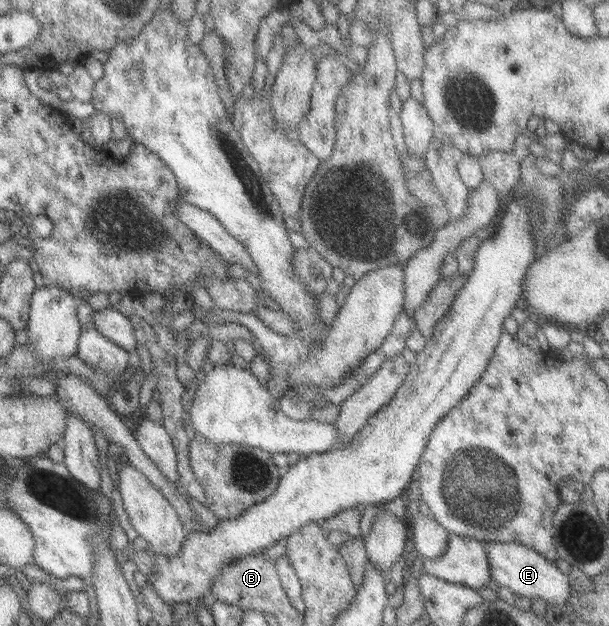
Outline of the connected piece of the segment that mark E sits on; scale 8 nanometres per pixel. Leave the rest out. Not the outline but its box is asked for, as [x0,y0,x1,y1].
[483,542,570,604]

